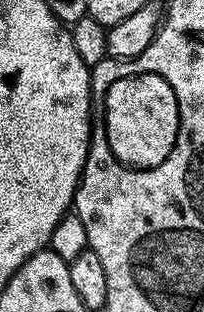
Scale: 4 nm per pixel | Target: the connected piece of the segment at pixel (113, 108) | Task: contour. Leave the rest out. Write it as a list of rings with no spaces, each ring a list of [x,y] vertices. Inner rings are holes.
[[[150,70],[150,72],[140,72],[140,78],[138,78],[138,80],[128,80],[128,82],[118,82],[118,84],[116,84],[116,86],[114,86],[114,88],[110,88],[110,92],[108,92],[108,96],[100,96],[100,108],[108,108],[108,118],[100,118],[100,120],[108,120],[108,142],[110,142],[110,146],[114,146],[114,150],[116,150],[116,152],[118,152],[118,154],[120,154],[120,156],[122,156],[122,158],[124,158],[124,160],[130,160],[130,162],[138,162],[138,164],[156,164],[156,162],[158,162],[158,160],[160,160],[160,158],[162,158],[162,156],[164,156],[164,154],[166,154],[166,152],[168,152],[168,148],[170,148],[170,146],[174,146],[174,133],[172,133],[172,130],[171,130],[171,127],[170,127],[170,126],[169,126],[169,125],[168,125],[168,126],[167,126],[167,127],[166,127],[166,126],[162,126],[162,127],[158,127],[158,126],[157,126],[157,124],[156,124],[156,123],[154,123],[154,121],[156,121],[156,120],[157,120],[157,118],[158,118],[158,113],[160,113],[160,112],[161,112],[161,110],[162,110],[162,106],[161,106],[161,104],[160,104],[160,103],[158,103],[158,102],[162,102],[162,101],[164,101],[164,100],[165,100],[165,99],[166,99],[166,101],[167,101],[167,98],[168,98],[168,94],[167,94],[167,91],[169,91],[169,90],[170,90],[170,89],[172,89],[172,82],[166,82],[166,81],[168,81],[168,76],[164,76],[164,74],[162,74],[162,72],[160,72],[160,70]],[[154,82],[155,82],[155,83],[156,83],[156,84],[164,84],[164,86],[165,86],[165,89],[166,89],[166,90],[167,90],[167,91],[166,91],[166,90],[165,90],[165,89],[162,89],[162,88],[161,88],[161,90],[150,90],[150,83],[154,83]]]

